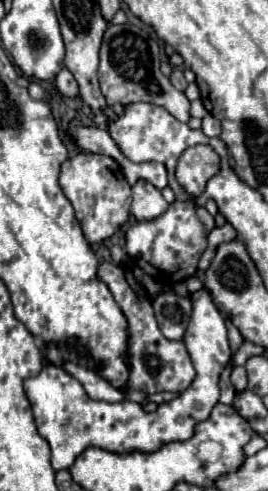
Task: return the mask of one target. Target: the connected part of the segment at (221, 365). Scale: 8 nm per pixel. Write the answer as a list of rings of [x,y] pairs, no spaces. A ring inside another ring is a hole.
[[[203,288],[191,294],[193,314],[185,332],[185,346],[197,368],[193,384],[177,398],[159,404],[155,412],[145,412],[137,402],[101,402],[91,400],[81,382],[67,374],[63,368],[45,364],[43,370],[25,380],[25,392],[37,420],[41,436],[51,446],[51,464],[55,470],[65,470],[73,460],[89,446],[97,446],[115,454],[127,452],[155,452],[169,442],[187,442],[195,434],[195,426],[209,418],[213,406],[219,402],[219,376],[231,360],[231,348],[227,340],[227,328],[221,312],[217,310],[211,294]]]

